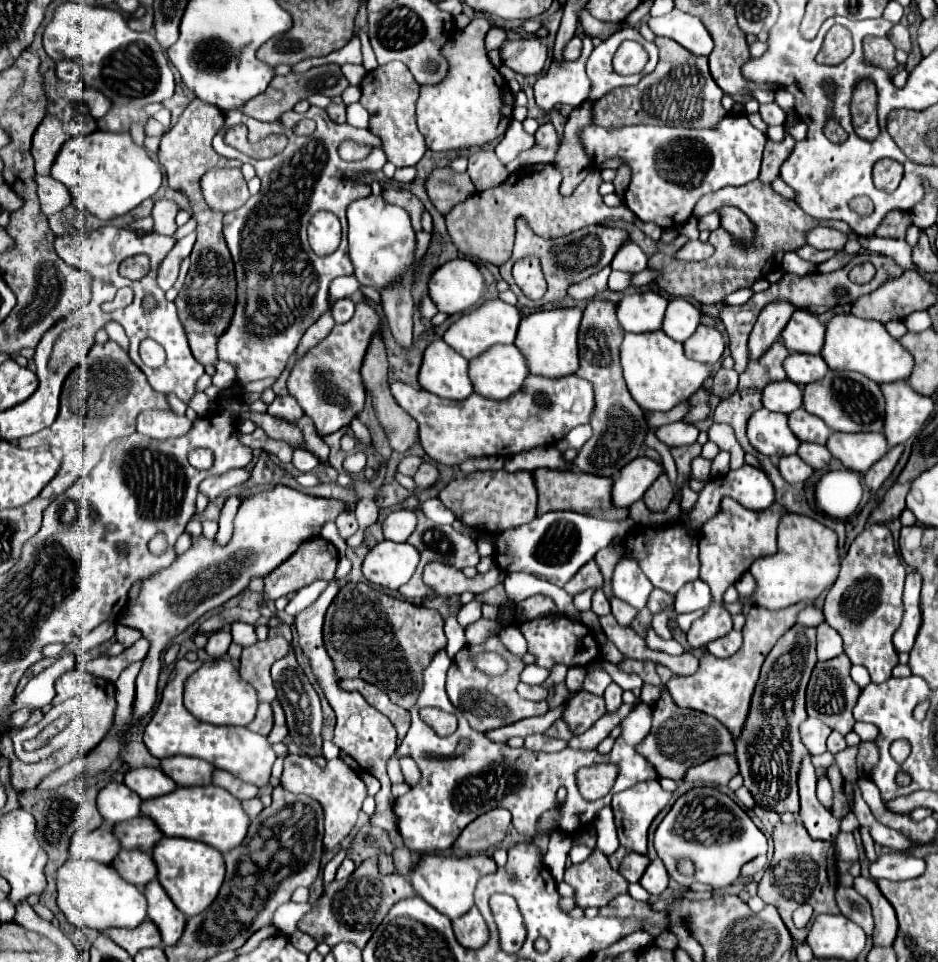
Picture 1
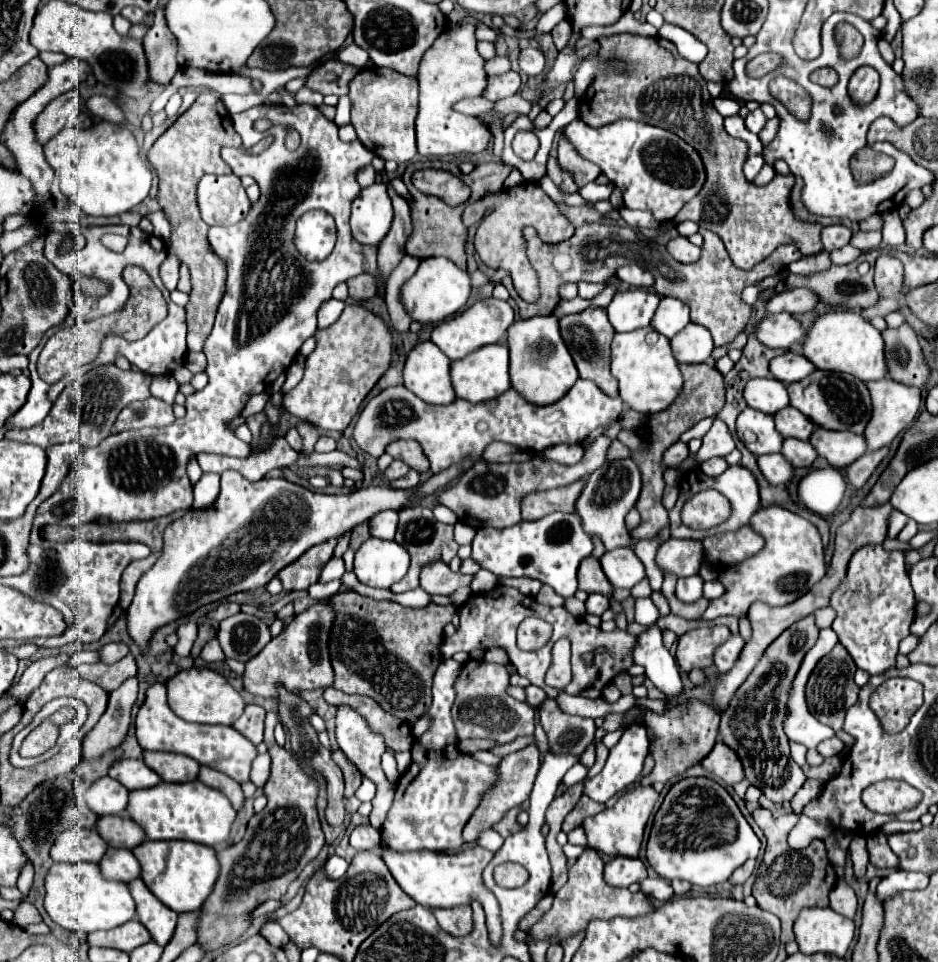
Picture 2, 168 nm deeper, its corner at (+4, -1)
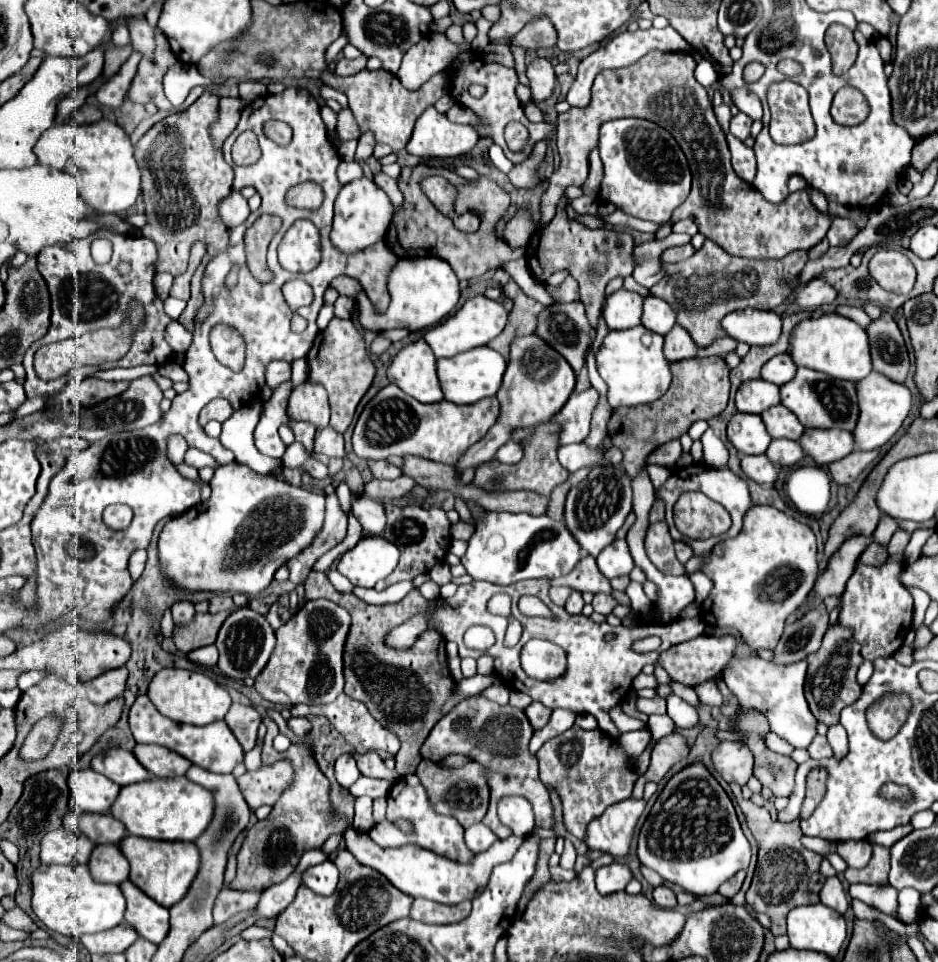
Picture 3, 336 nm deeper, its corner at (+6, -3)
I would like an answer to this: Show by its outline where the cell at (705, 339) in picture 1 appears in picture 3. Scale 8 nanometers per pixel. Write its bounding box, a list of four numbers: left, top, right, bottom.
[663,325,697,363]

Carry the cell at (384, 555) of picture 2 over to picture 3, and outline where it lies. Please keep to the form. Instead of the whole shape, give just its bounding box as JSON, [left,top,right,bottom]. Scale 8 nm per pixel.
[337,537,399,587]

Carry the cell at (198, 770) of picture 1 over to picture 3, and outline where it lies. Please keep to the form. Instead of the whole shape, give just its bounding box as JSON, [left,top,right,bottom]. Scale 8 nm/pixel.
[133,743,191,777]

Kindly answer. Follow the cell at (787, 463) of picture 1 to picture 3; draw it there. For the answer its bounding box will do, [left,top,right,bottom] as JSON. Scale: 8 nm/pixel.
[741,455,779,485]

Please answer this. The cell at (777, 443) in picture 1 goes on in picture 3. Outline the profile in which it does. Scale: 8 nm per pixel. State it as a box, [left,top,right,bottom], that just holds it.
[727,411,771,455]

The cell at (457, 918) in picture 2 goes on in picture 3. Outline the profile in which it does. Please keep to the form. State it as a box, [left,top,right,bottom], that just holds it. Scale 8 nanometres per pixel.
[411,899,471,925]

